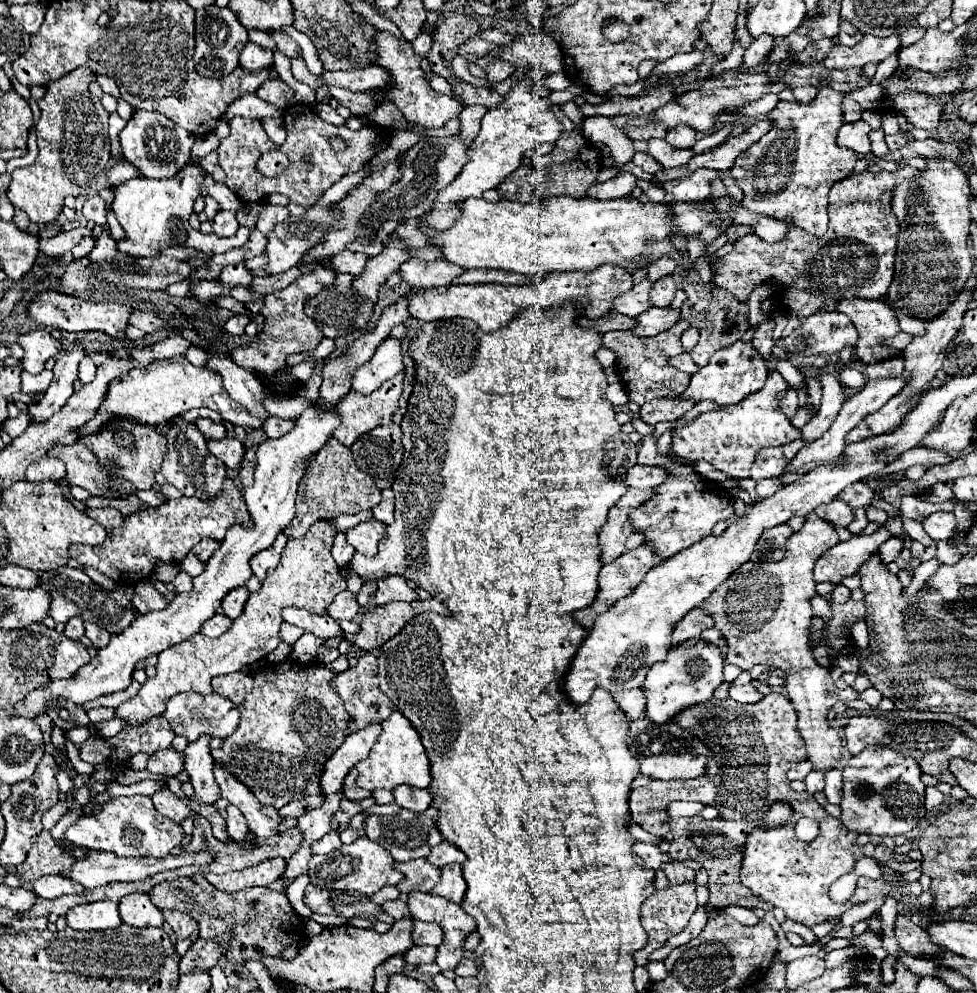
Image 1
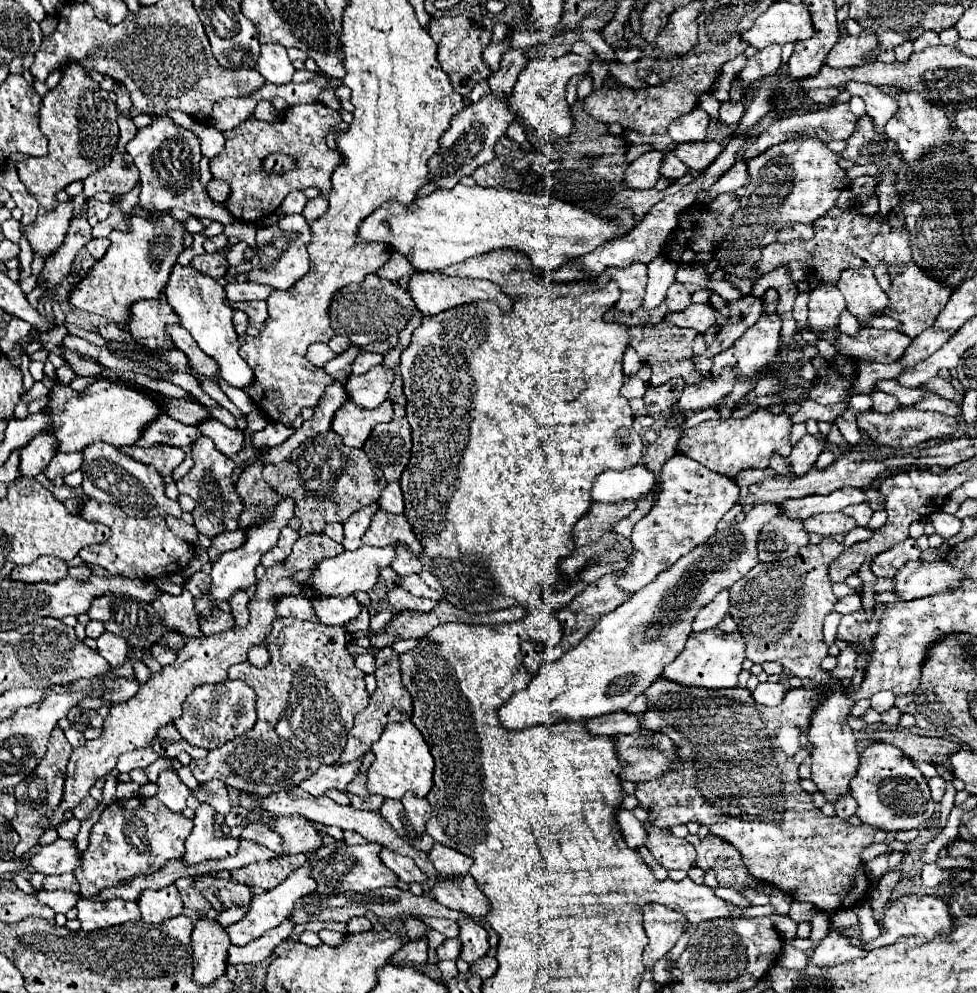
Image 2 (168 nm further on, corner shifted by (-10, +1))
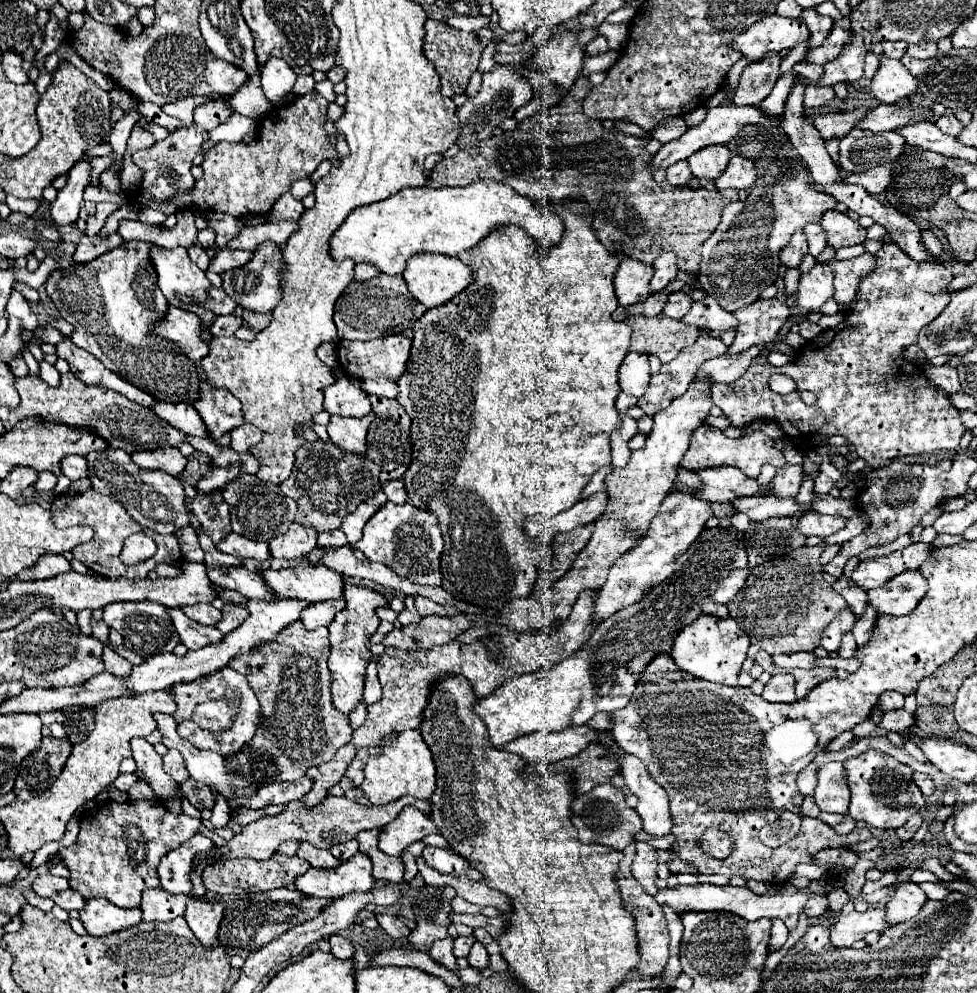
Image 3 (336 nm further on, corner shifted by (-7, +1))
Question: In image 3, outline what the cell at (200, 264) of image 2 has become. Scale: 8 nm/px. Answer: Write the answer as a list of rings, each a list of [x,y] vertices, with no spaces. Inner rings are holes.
[[[218,249],[216,257],[210,263],[210,271],[224,273],[228,269],[236,269],[246,265],[254,257],[254,251],[232,251],[232,249]]]

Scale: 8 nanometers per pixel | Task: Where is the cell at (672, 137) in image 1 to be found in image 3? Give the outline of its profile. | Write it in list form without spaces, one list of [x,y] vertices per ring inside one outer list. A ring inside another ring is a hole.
[[[676,117],[676,119],[664,119],[664,123],[658,123],[650,135],[654,139],[658,139],[660,143],[668,143],[668,141],[674,141],[678,137],[682,137],[686,133],[686,123],[682,121],[682,117]]]

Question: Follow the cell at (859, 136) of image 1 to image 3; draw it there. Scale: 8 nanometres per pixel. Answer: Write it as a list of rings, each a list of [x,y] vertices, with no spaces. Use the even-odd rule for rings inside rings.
[[[852,129],[840,141],[840,159],[838,167],[842,171],[868,171],[880,167],[888,161],[894,161],[906,143],[896,131],[874,133],[866,129]]]

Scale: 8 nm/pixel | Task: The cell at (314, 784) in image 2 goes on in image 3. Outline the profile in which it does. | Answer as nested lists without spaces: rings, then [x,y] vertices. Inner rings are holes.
[[[302,777],[292,783],[278,781],[278,783],[258,787],[254,795],[230,797],[226,799],[230,807],[230,817],[234,817],[234,813],[238,813],[240,809],[264,809],[268,805],[288,805],[290,801],[302,799],[310,791],[310,787],[312,787],[312,781]]]

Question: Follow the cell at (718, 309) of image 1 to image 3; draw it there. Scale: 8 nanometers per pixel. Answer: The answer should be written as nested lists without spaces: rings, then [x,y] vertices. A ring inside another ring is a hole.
[[[704,335],[704,337],[698,337],[698,341],[696,341],[692,347],[684,347],[672,361],[662,363],[660,371],[650,377],[650,385],[648,385],[646,393],[638,399],[638,405],[642,407],[642,411],[644,411],[646,415],[656,415],[656,413],[662,411],[664,407],[668,407],[668,405],[672,403],[672,399],[676,399],[676,397],[680,397],[680,395],[686,393],[686,389],[688,389],[688,385],[692,383],[698,367],[700,367],[704,361],[712,359],[712,357],[724,355],[726,349],[728,349],[728,347],[726,347],[718,337],[706,337],[706,335]]]

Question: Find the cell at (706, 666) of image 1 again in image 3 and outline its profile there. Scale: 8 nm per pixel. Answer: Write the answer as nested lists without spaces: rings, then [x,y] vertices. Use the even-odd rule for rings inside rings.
[[[702,613],[696,621],[686,625],[678,633],[670,655],[680,669],[684,669],[700,679],[706,679],[712,683],[736,685],[736,679],[738,679],[738,673],[746,659],[748,647],[750,647],[750,637],[738,627],[738,623],[732,617],[722,619],[722,617]]]

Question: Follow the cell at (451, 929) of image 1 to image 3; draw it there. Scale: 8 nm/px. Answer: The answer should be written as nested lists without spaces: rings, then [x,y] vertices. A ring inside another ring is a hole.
[[[480,941],[472,947],[472,951],[468,955],[468,963],[472,967],[478,967],[478,969],[486,969],[488,967],[488,951]]]

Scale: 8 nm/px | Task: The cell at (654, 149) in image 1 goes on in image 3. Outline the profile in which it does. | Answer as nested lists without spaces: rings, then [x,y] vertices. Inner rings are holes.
[[[716,145],[716,147],[700,149],[696,155],[692,155],[688,159],[688,163],[690,163],[694,177],[698,177],[698,179],[718,179],[724,173],[730,157],[732,157],[732,151],[728,147]]]

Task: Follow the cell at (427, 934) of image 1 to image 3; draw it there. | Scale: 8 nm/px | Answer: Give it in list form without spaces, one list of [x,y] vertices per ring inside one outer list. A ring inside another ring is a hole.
[[[376,915],[376,921],[392,939],[402,939],[402,937],[410,935],[410,929],[400,919],[396,919],[392,915]]]

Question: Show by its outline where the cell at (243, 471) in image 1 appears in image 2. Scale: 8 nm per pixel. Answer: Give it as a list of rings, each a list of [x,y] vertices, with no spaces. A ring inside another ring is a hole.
[[[253,461],[249,467],[243,469],[235,489],[245,503],[245,511],[239,517],[239,527],[251,527],[251,523],[263,523],[267,519],[267,507],[279,501],[279,495],[265,483],[261,477],[263,461]]]

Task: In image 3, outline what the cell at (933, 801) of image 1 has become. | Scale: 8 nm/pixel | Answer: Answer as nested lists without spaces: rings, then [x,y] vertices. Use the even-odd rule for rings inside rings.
[[[914,773],[912,777],[914,777],[916,785],[920,787],[920,791],[922,791],[924,795],[932,795],[932,793],[934,793],[934,783],[932,783],[930,775],[924,775],[924,773]]]

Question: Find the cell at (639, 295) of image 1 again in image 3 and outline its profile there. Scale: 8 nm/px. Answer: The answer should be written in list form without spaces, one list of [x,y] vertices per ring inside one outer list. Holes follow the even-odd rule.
[[[662,253],[662,255],[658,255],[656,261],[654,261],[654,269],[656,269],[656,273],[654,273],[652,281],[650,281],[652,293],[664,289],[670,281],[676,279],[676,273],[678,273],[676,255],[674,253]]]

